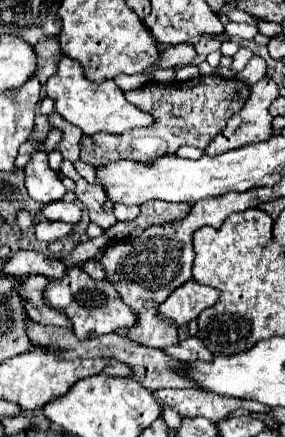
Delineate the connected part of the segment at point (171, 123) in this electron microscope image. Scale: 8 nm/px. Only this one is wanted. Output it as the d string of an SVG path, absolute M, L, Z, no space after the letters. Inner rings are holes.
M199 75L189 81L177 81L177 83L157 83L149 81L141 89L127 91L125 97L129 103L141 107L143 111L151 113L155 117L155 125L133 129L121 135L111 133L97 133L91 135L89 141L93 147L81 149L81 161L89 165L107 165L121 159L133 159L133 161L153 161L161 155L175 153L181 145L193 145L199 149L205 149L213 135L221 133L227 119L235 115L245 101L249 99L249 85L239 79L223 79L219 75Z

